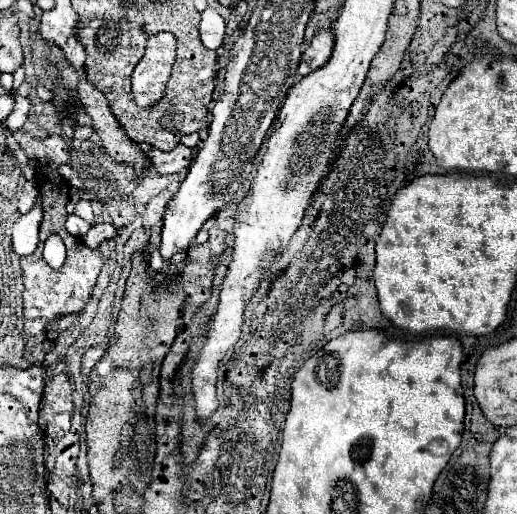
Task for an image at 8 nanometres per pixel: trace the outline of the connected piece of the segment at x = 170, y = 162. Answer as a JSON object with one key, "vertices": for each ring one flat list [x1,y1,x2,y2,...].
{"vertices":[[177,144,171,152,161,152,157,148,149,148,145,154,151,162,151,168,159,174,175,174,181,170,187,170,187,166,191,164,191,148]]}

